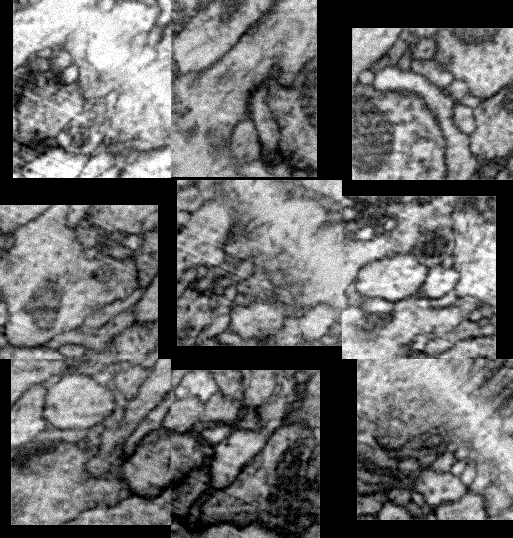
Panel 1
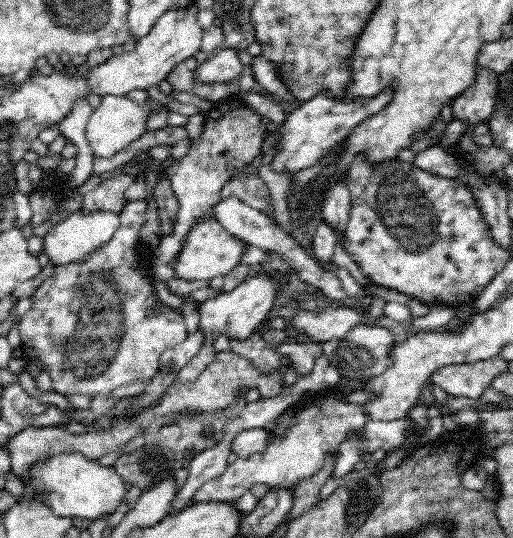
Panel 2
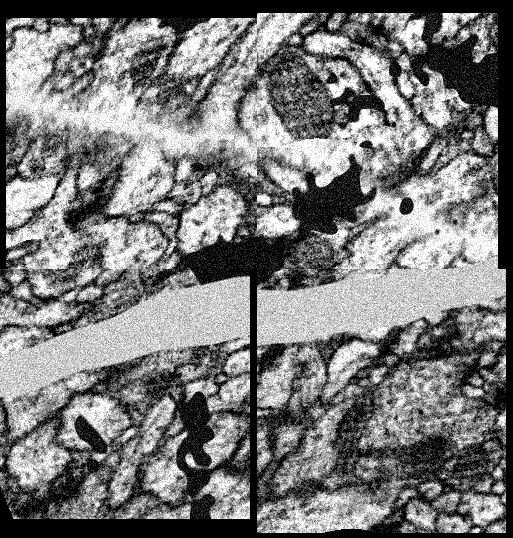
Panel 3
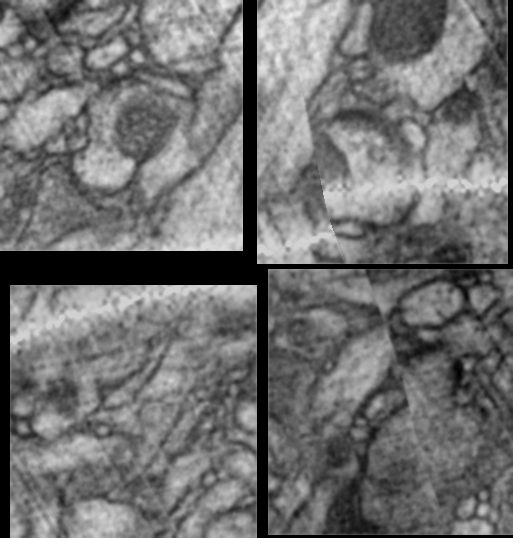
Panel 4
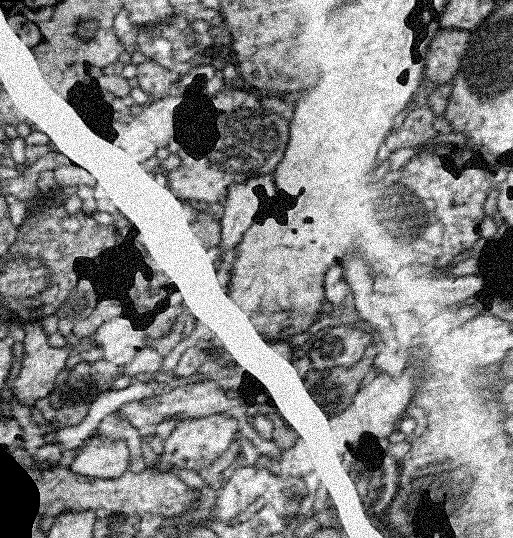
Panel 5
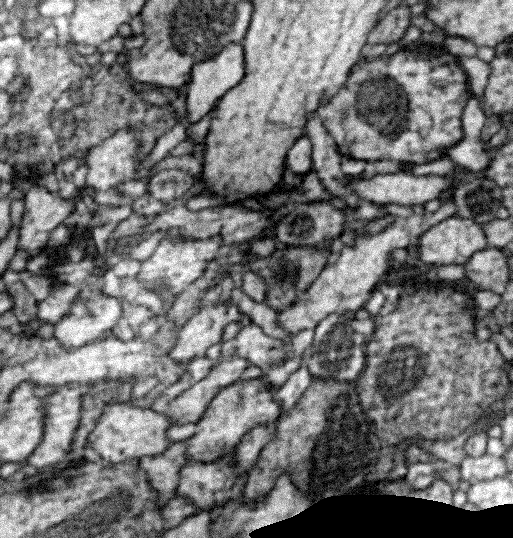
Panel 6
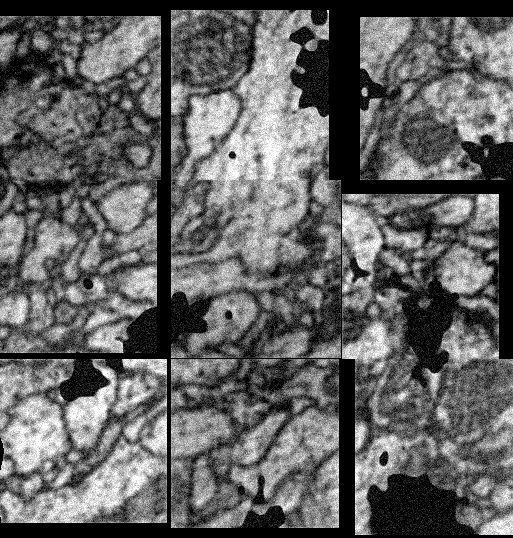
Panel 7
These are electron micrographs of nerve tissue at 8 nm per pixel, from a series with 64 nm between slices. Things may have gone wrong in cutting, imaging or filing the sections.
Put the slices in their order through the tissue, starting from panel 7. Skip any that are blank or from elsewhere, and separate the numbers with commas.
7, 5, 6, 4, 1, 3, 2

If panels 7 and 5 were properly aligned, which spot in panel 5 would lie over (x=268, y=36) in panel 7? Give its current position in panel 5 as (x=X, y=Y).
(x=309, y=127)

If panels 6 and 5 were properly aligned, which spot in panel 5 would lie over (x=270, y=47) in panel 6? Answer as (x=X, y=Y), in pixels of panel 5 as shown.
(x=305, y=168)

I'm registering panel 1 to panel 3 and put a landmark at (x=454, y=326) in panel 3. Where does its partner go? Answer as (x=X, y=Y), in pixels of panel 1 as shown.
(x=389, y=317)

